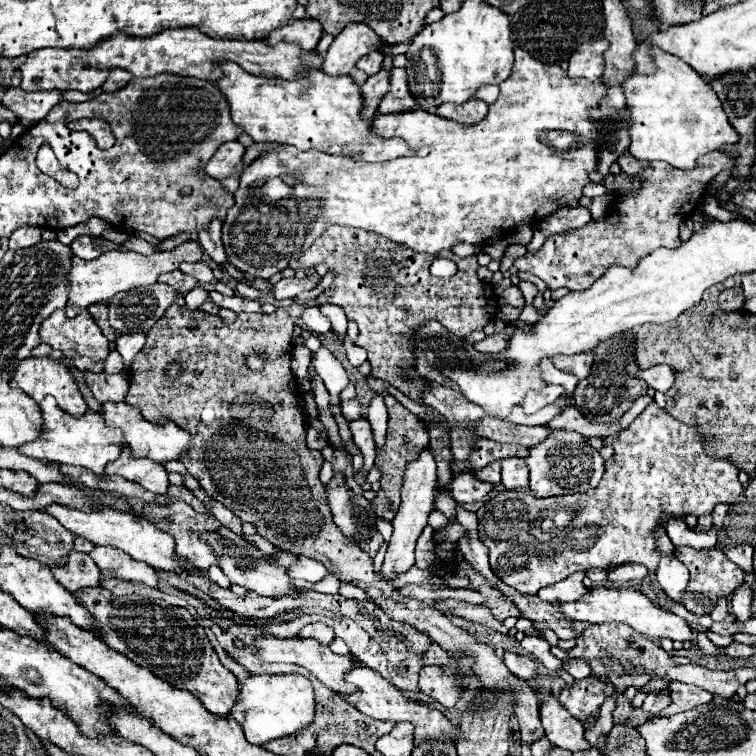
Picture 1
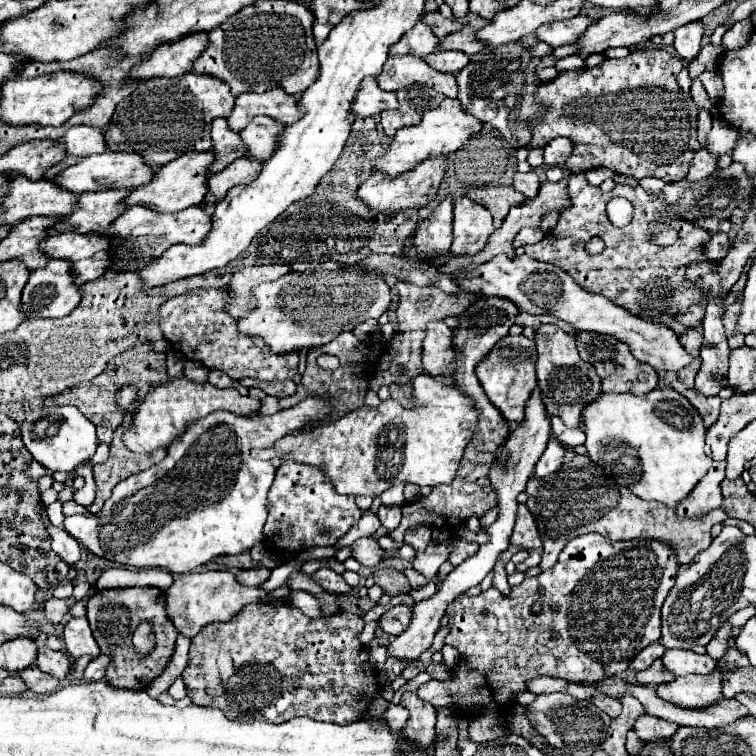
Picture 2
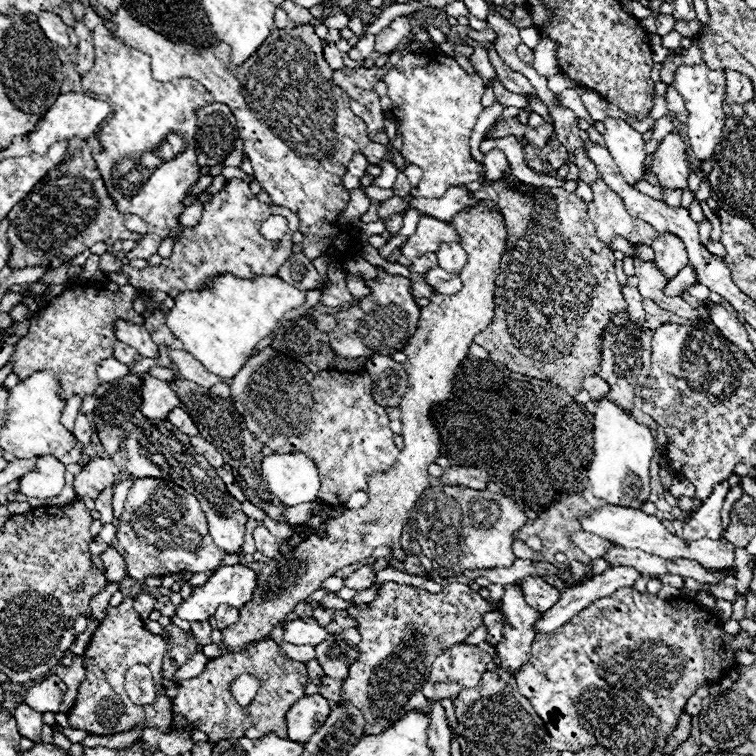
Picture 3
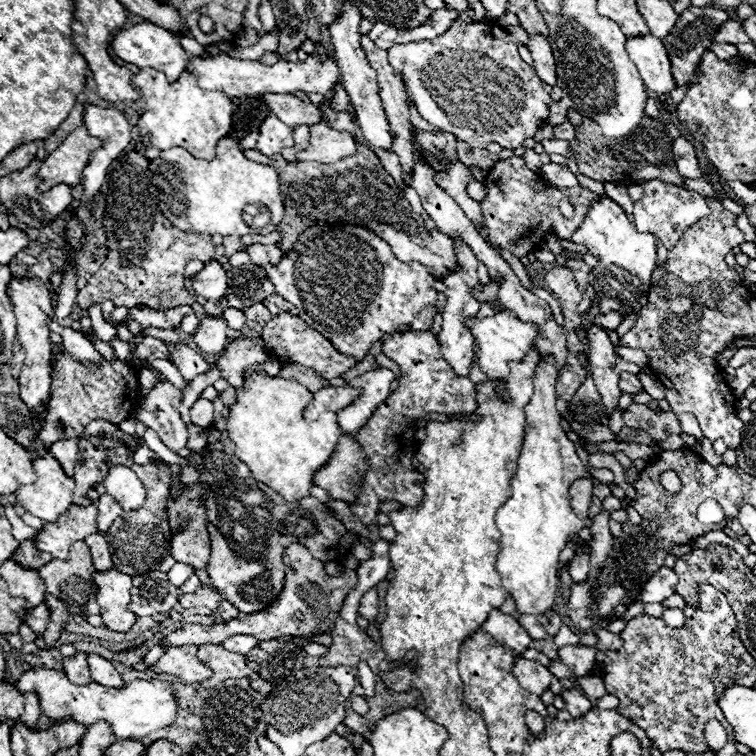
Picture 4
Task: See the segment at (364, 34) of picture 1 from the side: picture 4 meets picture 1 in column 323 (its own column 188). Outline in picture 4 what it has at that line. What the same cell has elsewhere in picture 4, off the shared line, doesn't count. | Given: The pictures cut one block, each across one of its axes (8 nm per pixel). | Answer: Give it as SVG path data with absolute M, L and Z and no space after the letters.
M212 54L210 58L192 58L188 70L196 74L198 84L208 90L226 92L232 98L240 96L256 96L256 94L292 94L292 92L314 92L330 96L334 86L342 82L342 72L334 58L328 54L312 54L304 62L288 62L278 60L272 66L264 66L258 60L236 60L226 54Z

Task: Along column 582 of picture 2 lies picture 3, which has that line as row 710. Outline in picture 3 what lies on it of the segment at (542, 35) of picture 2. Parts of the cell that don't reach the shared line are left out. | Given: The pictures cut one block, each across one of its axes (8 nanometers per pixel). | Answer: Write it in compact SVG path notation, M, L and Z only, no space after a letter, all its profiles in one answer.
M20 704L14 712L14 720L16 720L16 728L20 732L20 736L32 740L34 744L40 744L40 730L42 730L42 714L36 714L34 710L28 710L28 706Z

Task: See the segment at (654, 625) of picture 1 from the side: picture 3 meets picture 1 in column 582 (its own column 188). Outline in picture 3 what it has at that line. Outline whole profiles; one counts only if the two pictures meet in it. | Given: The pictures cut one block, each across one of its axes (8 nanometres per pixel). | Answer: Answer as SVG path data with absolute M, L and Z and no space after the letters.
M242 564L224 566L214 572L214 576L204 586L192 588L192 594L180 606L176 606L174 614L188 622L208 620L220 604L234 608L244 606L252 598L254 586L256 574L250 568Z

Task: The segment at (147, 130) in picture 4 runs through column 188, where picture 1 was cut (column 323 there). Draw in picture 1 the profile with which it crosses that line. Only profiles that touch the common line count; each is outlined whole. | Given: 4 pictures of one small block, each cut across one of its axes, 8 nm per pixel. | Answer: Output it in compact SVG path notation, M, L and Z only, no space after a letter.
M220 60L220 68L224 78L216 80L214 84L228 100L234 124L242 126L254 138L254 142L290 144L302 152L314 148L332 156L342 154L362 162L384 162L414 154L414 150L410 150L400 138L384 140L372 134L372 122L364 122L360 118L360 86L356 86L350 76L330 78L322 70L314 68L306 70L294 80L270 80L254 78L226 60Z

